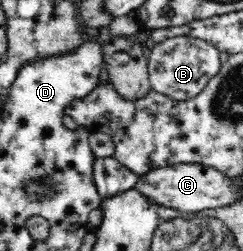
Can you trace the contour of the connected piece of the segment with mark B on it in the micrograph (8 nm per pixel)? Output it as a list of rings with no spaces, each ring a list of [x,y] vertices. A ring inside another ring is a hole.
[[[173,37],[159,44],[151,44],[148,50],[148,77],[151,90],[176,101],[188,101],[197,97],[220,71],[220,50],[210,42],[193,37]]]

